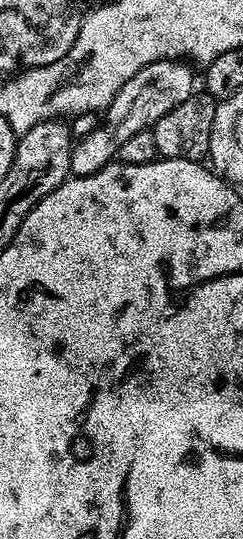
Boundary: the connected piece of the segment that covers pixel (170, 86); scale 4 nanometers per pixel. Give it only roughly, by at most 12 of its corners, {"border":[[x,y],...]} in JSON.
{"border":[[180,59],[139,69],[74,142],[70,172],[91,177],[123,141],[195,94]]}

